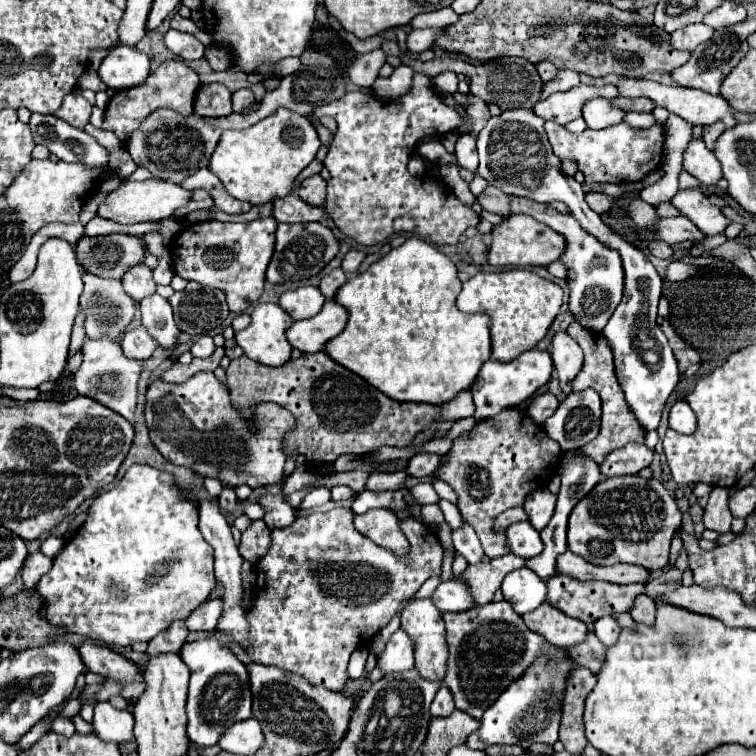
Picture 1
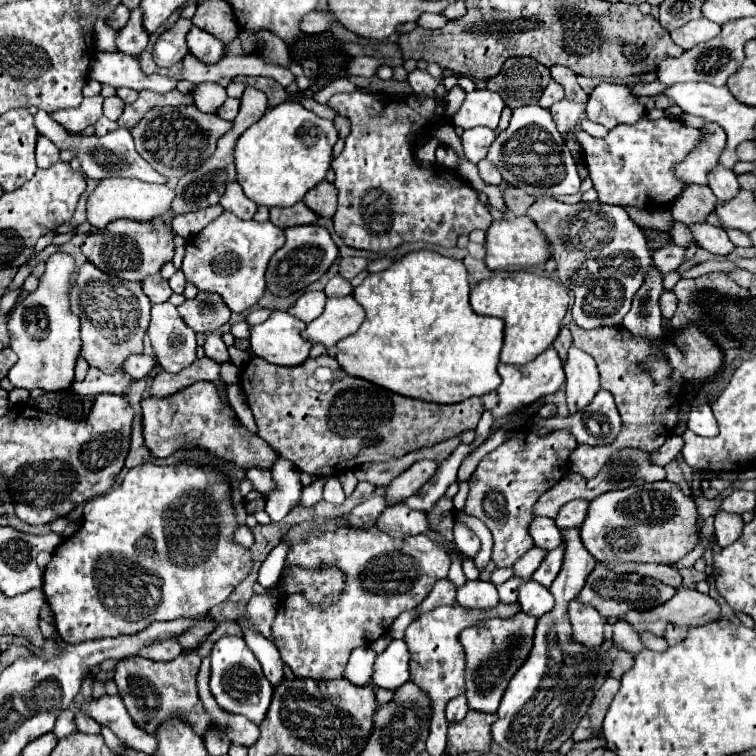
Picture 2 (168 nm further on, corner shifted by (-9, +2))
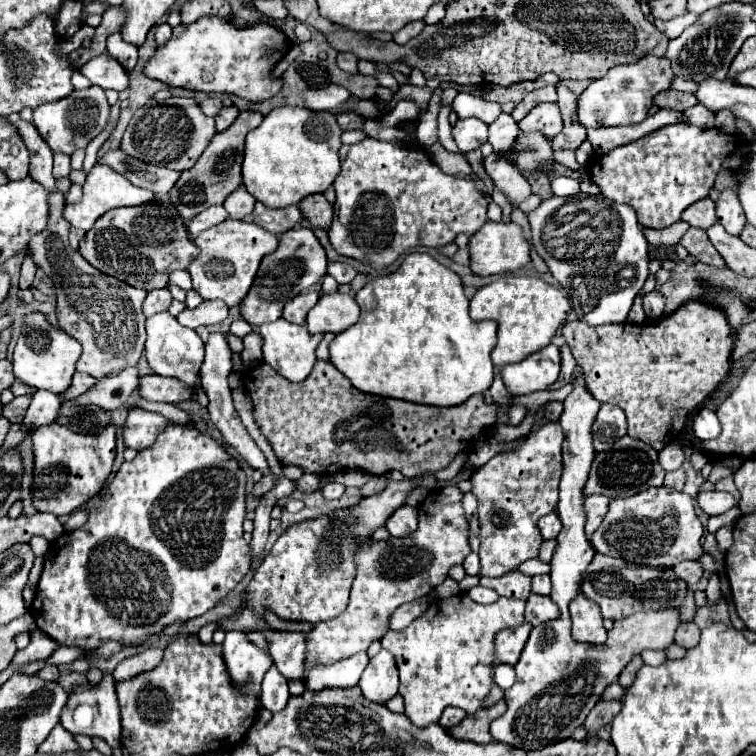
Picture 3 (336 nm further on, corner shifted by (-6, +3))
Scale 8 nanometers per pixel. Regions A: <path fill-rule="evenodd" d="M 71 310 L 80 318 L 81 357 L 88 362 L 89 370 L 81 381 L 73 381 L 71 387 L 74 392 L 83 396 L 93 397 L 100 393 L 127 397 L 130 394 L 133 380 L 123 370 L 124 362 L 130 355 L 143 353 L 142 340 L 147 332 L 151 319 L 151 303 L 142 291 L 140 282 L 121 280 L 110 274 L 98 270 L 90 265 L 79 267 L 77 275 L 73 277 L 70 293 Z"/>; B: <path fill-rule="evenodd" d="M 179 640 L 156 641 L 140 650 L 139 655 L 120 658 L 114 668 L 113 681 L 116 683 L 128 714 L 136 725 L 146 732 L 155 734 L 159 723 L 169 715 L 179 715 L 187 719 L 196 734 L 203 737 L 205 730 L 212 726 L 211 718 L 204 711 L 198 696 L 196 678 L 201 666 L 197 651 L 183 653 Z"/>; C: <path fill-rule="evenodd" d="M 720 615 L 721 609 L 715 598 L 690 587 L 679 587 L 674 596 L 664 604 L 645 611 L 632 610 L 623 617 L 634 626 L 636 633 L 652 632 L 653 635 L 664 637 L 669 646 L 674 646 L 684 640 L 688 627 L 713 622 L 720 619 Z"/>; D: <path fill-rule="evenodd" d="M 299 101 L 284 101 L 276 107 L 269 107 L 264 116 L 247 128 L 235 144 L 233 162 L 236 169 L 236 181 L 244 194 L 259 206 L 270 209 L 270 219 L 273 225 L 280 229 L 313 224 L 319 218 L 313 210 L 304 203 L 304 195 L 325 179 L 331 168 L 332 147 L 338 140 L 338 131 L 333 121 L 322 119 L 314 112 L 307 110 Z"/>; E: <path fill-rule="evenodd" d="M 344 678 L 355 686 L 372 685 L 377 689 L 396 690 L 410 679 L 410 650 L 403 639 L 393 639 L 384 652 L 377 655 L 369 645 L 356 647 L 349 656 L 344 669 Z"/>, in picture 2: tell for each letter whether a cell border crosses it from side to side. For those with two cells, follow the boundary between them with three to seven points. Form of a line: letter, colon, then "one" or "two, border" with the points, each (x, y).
A: two, border (89, 367), (99, 367), (105, 371), (115, 370), (119, 366), (122, 367)
B: two, border (182, 653), (167, 661), (156, 661), (138, 655)
C: two, border (687, 627), (671, 622), (664, 629), (663, 636)
D: two, border (302, 201), (296, 201), (289, 206), (272, 206), (269, 208)
E: two, border (376, 655), (371, 674), (372, 684)

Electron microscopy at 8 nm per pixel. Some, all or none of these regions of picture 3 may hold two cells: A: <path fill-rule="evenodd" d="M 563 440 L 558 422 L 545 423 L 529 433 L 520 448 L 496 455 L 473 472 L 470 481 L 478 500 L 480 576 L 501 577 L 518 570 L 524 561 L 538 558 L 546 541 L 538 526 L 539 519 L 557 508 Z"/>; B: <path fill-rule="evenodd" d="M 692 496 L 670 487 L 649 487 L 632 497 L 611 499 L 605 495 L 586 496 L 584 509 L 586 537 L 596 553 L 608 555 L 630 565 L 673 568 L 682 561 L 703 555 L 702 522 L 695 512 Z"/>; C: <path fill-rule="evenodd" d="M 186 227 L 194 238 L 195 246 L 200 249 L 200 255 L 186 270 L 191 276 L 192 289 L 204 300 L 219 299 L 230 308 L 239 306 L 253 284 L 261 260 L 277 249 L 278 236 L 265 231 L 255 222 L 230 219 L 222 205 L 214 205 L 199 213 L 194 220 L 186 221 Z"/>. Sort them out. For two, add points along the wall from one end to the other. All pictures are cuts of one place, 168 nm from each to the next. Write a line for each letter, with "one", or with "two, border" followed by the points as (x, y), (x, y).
A: one
B: two, border (611, 499), (607, 512), (589, 539)
C: two, border (229, 219), (227, 218), (210, 226), (199, 232), (194, 238)

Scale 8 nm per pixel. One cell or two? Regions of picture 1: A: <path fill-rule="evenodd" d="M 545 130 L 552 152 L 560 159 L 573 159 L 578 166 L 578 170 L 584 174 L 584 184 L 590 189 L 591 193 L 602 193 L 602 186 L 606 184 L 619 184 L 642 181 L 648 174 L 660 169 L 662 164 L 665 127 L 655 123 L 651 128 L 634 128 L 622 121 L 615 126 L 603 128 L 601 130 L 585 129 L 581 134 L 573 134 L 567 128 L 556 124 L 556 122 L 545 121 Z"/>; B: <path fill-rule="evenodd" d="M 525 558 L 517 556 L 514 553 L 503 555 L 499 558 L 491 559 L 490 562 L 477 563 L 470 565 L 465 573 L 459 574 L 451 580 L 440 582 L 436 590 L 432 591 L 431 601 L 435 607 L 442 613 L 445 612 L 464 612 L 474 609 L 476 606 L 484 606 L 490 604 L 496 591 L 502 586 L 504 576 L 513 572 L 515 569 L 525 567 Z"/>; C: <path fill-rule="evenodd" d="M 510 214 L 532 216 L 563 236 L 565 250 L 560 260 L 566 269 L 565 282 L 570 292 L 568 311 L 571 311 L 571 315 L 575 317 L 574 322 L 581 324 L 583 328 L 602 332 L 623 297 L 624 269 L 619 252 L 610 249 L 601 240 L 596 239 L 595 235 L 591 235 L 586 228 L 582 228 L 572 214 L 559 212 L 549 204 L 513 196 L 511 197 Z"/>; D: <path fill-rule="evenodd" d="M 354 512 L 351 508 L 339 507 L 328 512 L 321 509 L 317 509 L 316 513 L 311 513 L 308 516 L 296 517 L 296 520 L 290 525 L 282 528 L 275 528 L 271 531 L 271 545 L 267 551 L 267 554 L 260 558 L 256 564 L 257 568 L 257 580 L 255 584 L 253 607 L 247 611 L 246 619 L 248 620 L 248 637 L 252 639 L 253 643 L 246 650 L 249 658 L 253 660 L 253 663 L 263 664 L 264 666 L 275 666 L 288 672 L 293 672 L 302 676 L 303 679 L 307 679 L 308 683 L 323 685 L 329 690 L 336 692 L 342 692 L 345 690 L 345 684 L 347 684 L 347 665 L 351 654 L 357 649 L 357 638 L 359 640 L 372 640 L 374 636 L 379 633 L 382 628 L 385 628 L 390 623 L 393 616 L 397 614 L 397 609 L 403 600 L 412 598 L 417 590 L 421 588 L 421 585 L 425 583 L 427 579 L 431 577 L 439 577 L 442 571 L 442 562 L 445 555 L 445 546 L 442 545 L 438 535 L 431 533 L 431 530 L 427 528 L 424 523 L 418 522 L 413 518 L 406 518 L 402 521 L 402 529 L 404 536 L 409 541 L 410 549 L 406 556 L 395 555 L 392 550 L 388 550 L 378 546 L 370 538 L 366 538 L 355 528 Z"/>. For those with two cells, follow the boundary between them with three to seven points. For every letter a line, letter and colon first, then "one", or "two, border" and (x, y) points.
A: one
B: two, border (458, 577), (467, 584), (471, 592), (472, 601), (476, 605)
C: one
D: one

